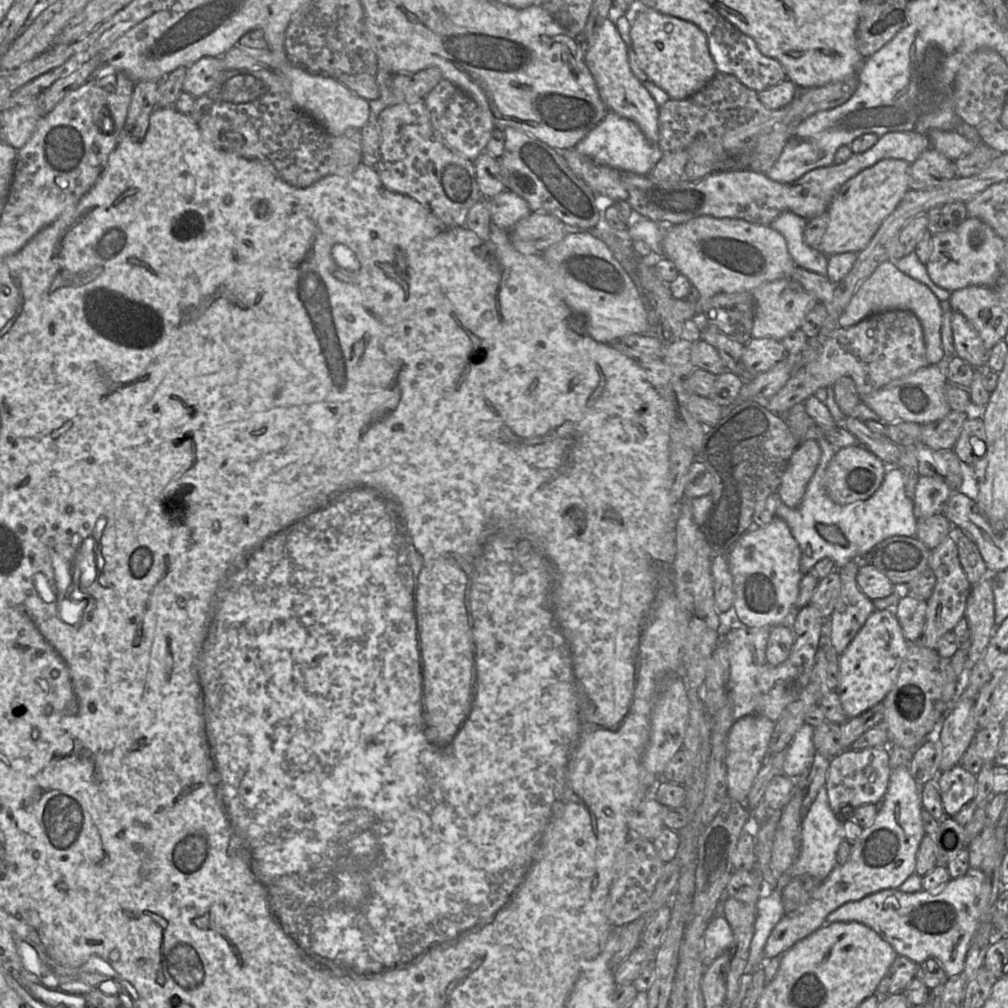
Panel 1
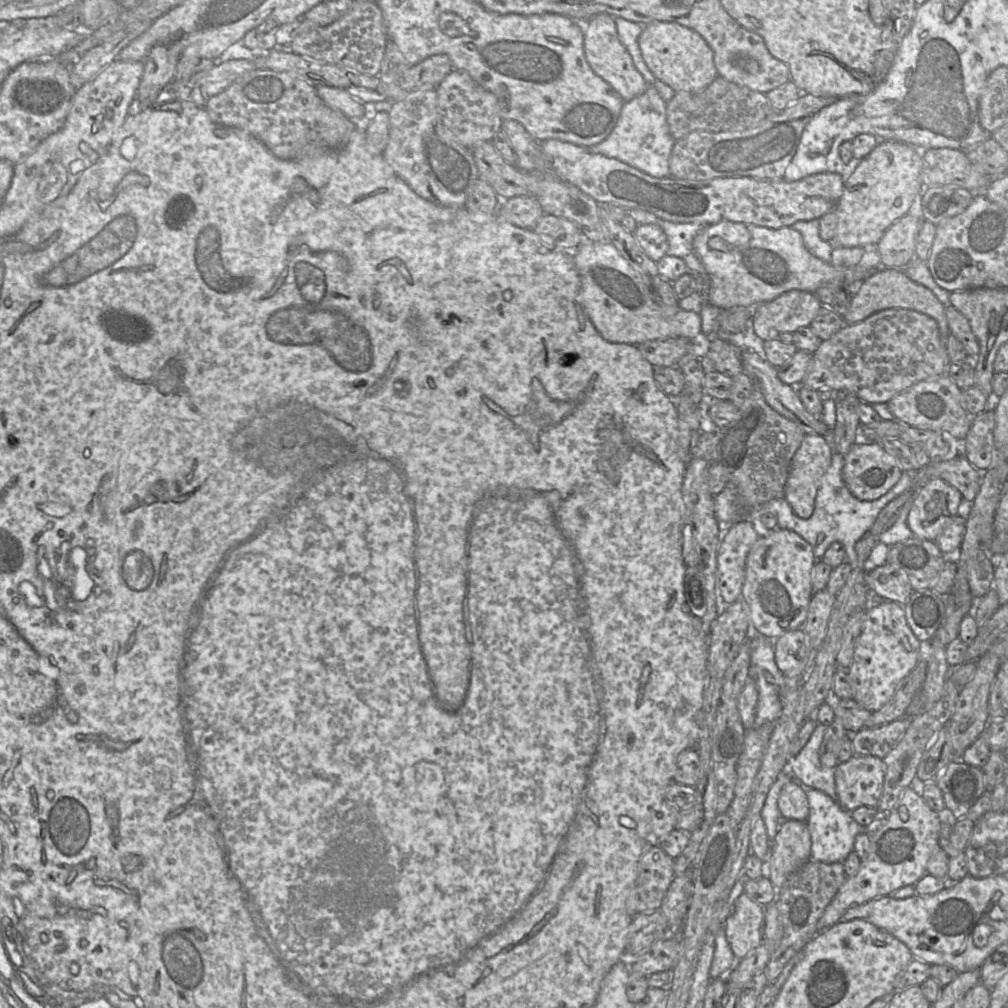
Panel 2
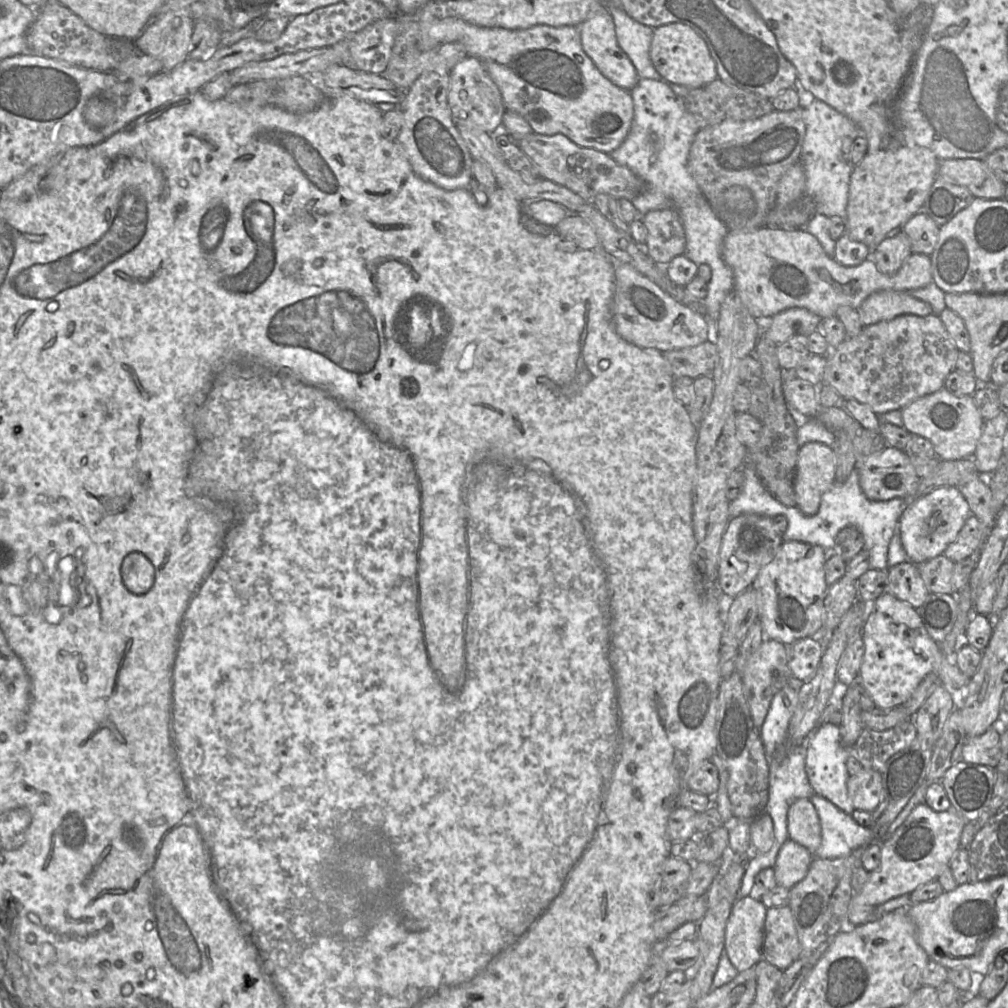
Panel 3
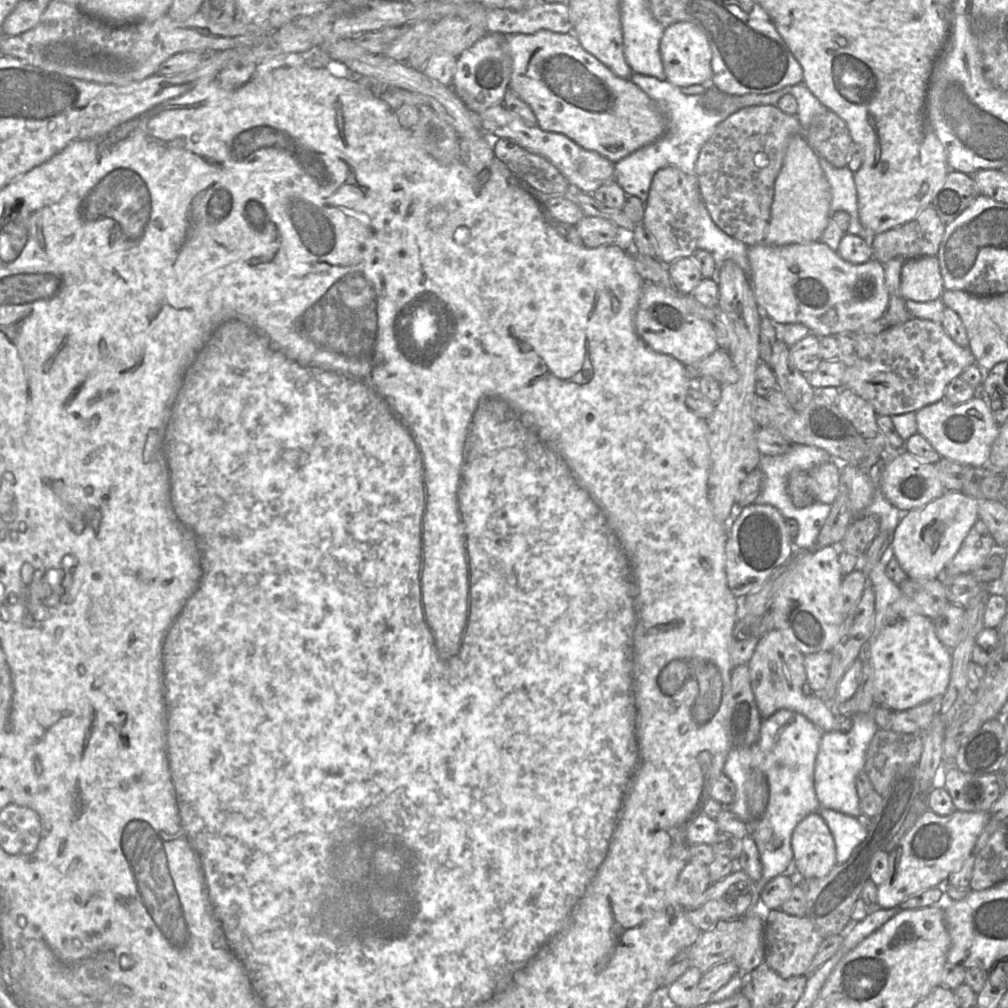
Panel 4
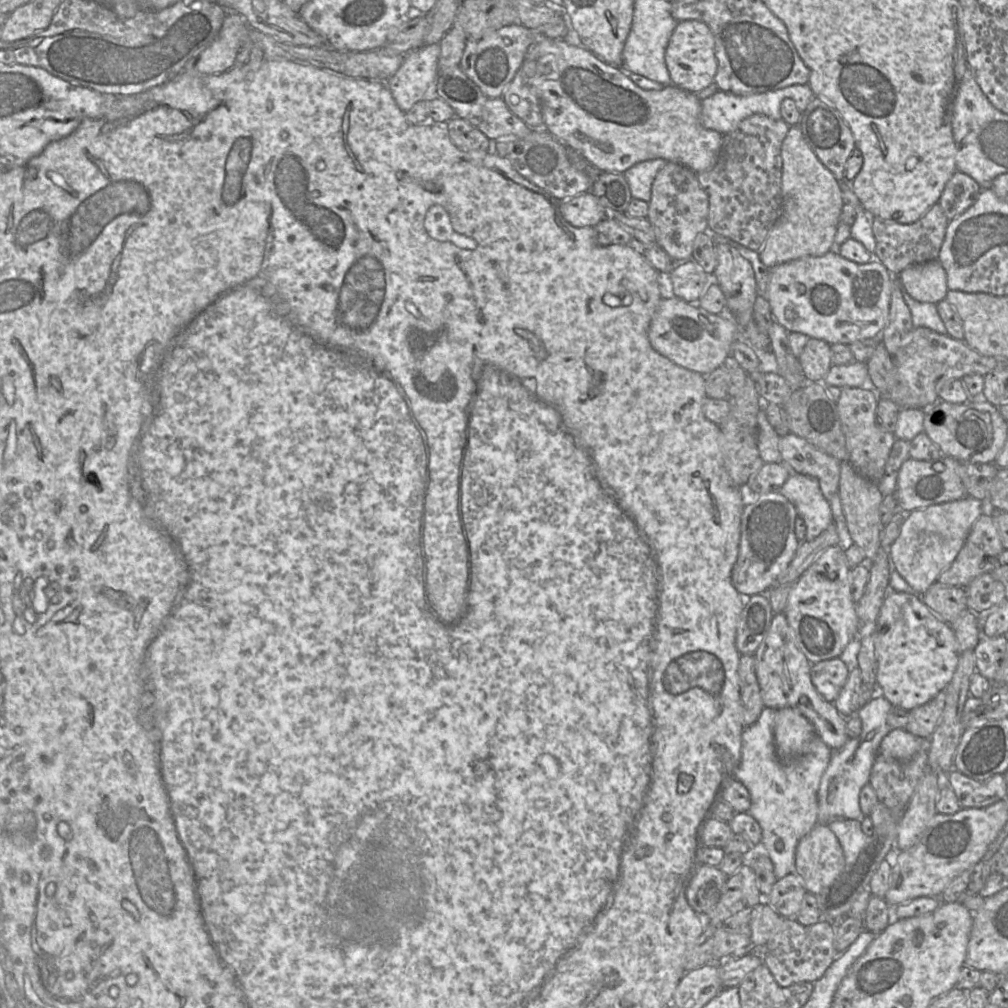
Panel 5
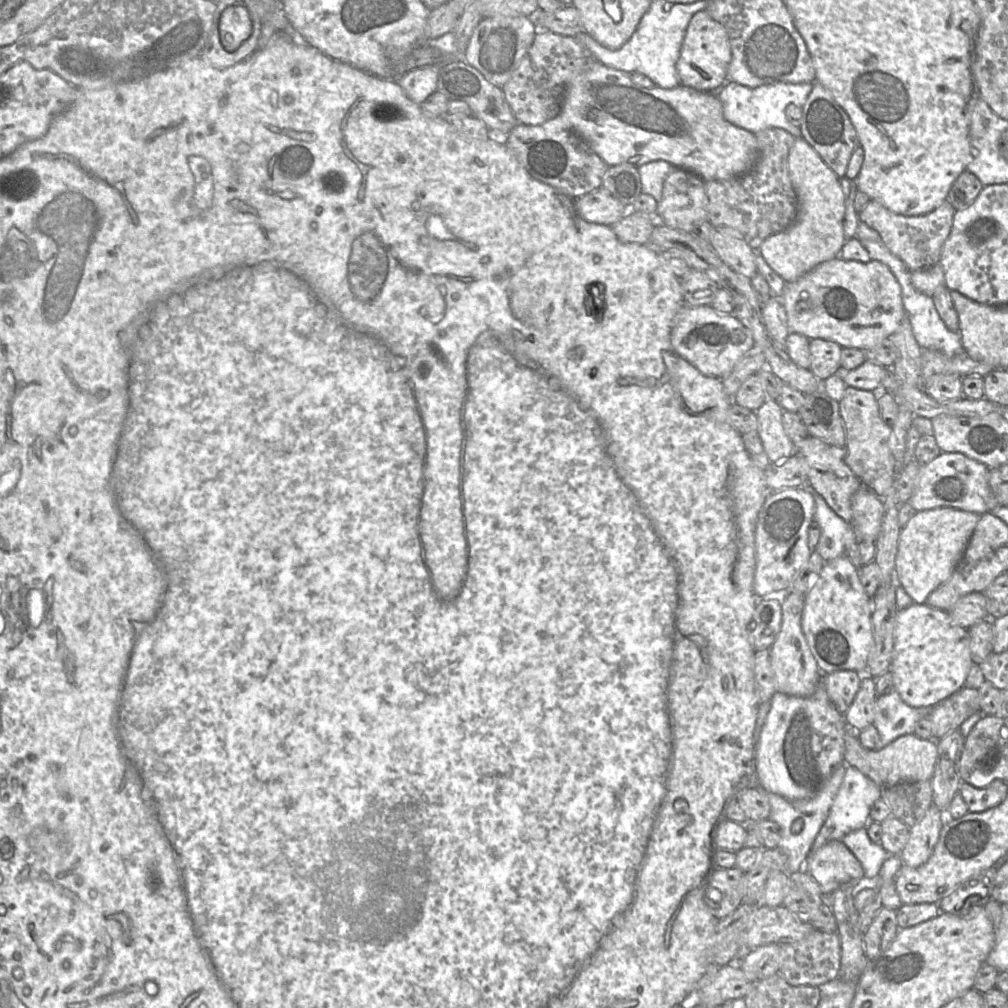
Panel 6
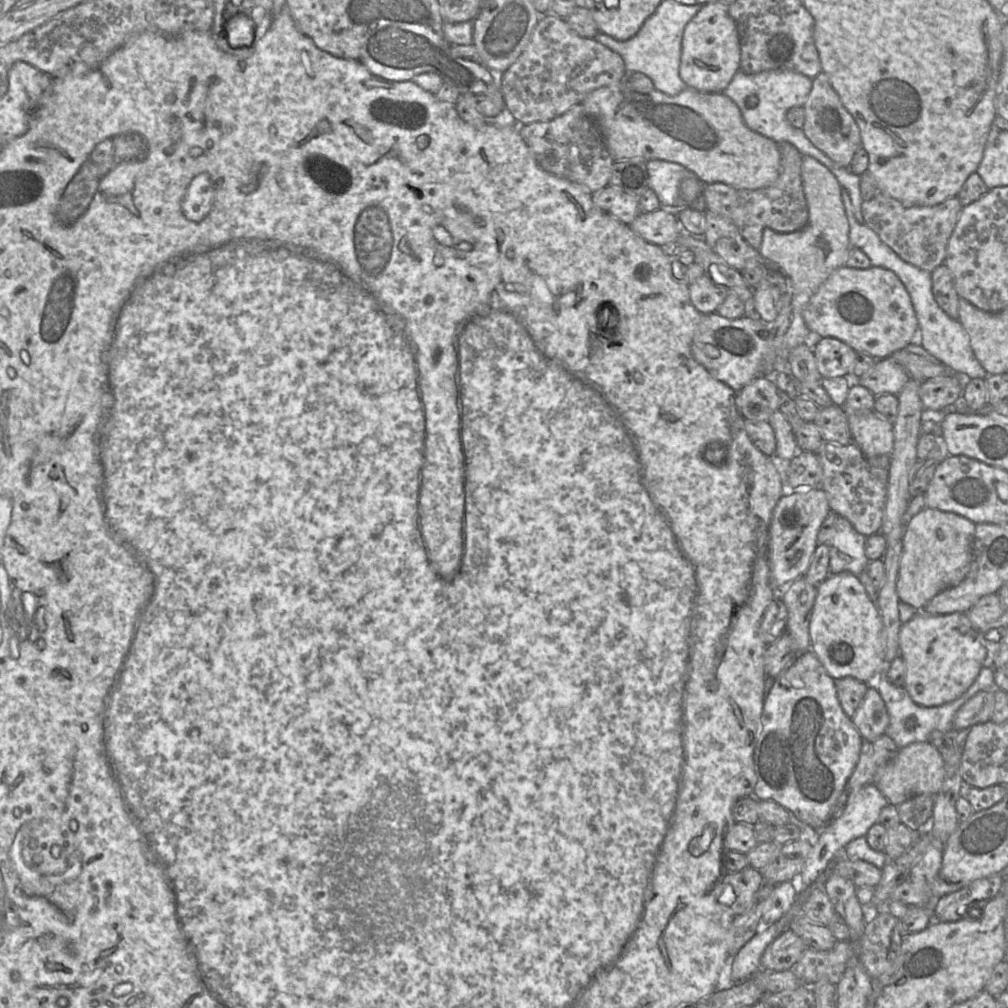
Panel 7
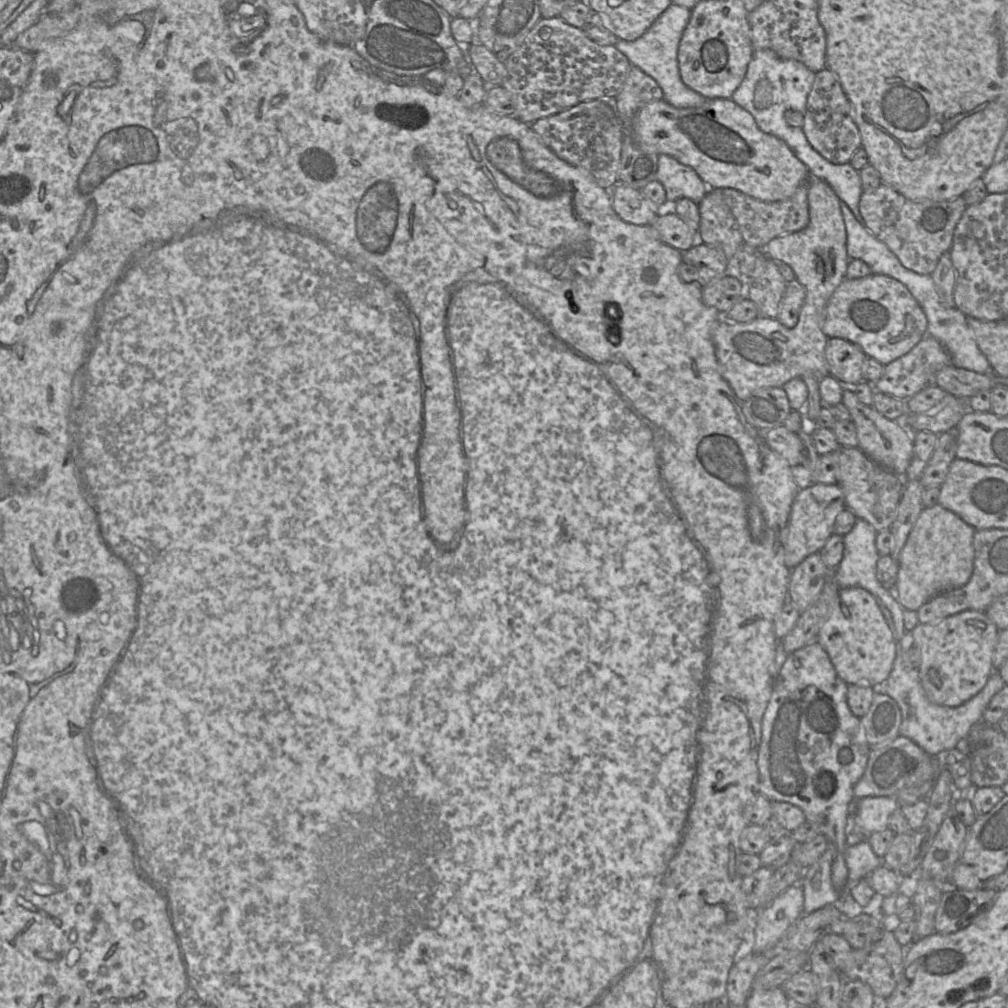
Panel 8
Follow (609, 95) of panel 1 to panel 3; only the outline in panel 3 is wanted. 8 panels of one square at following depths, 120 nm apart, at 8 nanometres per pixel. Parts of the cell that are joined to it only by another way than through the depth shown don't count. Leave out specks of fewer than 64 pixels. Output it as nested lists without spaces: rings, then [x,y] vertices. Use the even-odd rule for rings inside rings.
[[[601,4],[578,27],[581,45],[586,55],[593,61],[598,70],[616,86],[631,91],[638,83],[640,77],[628,58],[619,47],[613,18],[606,4]]]

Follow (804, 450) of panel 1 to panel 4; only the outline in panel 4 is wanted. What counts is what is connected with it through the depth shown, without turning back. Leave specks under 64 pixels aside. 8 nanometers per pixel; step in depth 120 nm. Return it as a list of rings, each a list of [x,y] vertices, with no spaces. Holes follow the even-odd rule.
[[[833,461],[815,466],[807,472],[808,488],[815,501],[831,505],[839,493],[839,472],[842,463]]]

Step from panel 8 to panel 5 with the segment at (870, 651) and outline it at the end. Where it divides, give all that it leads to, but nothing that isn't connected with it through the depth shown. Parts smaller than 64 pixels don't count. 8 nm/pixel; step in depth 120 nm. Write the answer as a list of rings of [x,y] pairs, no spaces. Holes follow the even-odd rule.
[[[838,545],[828,547],[795,581],[788,595],[784,614],[799,649],[811,664],[839,657],[854,638],[859,638],[856,603],[850,588],[850,571],[845,551]]]

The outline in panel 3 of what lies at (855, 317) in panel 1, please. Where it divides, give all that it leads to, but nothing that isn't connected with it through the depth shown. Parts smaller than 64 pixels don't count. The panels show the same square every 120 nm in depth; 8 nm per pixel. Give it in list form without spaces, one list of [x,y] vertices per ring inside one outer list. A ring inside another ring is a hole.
[[[879,290],[862,302],[858,313],[864,327],[902,314],[927,316],[933,310],[929,303],[913,297],[907,291]]]

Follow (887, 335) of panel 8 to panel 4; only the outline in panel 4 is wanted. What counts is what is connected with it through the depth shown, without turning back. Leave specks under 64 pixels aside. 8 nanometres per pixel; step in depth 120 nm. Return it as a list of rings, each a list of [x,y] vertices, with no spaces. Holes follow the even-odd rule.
[[[821,241],[787,245],[768,245],[763,242],[748,247],[748,260],[751,267],[750,283],[756,302],[761,312],[779,327],[801,323],[817,337],[857,332],[866,324],[880,319],[889,304],[884,267],[881,262],[871,258],[861,264],[850,263]]]

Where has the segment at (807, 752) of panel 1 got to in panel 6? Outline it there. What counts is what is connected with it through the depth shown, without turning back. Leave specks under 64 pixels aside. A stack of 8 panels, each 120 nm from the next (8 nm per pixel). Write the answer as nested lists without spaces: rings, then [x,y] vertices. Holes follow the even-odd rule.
[[[897,691],[880,695],[876,698],[873,726],[879,733],[877,749],[883,748],[902,735],[914,734],[916,723],[927,717],[932,707],[912,707],[906,704]],[[845,764],[843,781],[827,818],[813,842],[812,850],[818,849],[832,840],[841,840],[851,831],[866,828],[870,822],[871,806],[879,798],[881,798],[880,787],[857,768]]]

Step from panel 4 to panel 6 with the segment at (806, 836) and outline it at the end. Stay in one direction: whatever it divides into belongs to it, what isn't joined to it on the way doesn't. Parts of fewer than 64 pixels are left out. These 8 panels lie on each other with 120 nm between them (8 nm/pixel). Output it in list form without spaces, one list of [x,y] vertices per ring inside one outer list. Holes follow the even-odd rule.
[[[832,840],[809,853],[804,870],[818,884],[823,894],[862,886],[865,874],[861,863],[841,840]]]

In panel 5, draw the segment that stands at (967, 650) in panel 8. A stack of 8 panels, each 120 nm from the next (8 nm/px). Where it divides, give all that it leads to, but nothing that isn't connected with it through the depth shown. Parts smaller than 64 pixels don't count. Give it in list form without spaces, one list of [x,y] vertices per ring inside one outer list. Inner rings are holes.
[[[889,589],[877,618],[872,635],[878,661],[877,689],[894,707],[906,711],[924,705],[943,691],[953,678],[958,665],[957,641],[951,626],[934,614],[915,593]]]

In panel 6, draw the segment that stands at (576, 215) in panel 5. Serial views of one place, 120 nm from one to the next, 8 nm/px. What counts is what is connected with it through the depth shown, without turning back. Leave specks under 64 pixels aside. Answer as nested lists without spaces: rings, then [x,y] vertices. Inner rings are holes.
[[[601,187],[575,198],[574,205],[582,219],[607,226],[619,221],[628,211],[628,208]]]

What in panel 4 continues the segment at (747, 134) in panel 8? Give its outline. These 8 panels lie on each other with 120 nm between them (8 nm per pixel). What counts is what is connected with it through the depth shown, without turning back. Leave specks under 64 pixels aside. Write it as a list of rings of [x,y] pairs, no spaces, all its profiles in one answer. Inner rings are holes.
[[[539,30],[534,34],[506,35],[505,43],[512,63],[509,88],[531,107],[537,118],[537,126],[543,131],[560,133],[614,164],[664,134],[665,118],[651,98],[630,79],[618,77],[584,50],[574,33]]]

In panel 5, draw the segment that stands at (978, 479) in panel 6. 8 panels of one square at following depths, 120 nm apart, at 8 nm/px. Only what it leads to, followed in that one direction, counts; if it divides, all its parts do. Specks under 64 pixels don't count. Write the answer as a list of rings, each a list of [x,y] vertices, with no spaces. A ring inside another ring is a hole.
[[[941,455],[936,460],[916,460],[909,457],[901,465],[897,477],[896,499],[899,509],[902,512],[911,512],[968,496],[961,479],[962,463],[946,455]]]

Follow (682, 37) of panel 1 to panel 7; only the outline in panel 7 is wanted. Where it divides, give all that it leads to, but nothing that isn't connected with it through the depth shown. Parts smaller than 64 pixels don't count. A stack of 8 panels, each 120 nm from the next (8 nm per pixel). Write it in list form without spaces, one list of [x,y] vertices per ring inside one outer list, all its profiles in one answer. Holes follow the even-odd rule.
[[[707,3],[685,27],[679,74],[688,88],[700,92],[722,92],[740,70],[740,39],[737,26],[729,15],[729,3]]]

